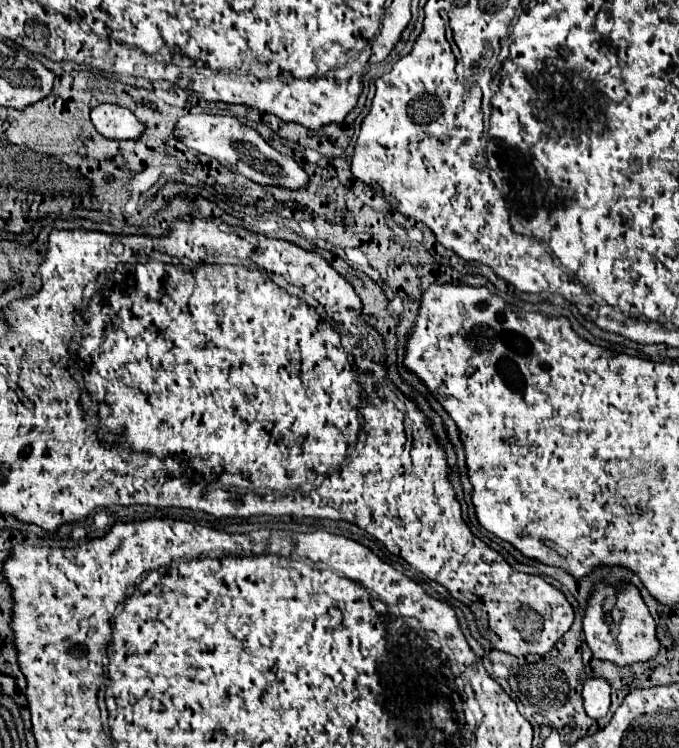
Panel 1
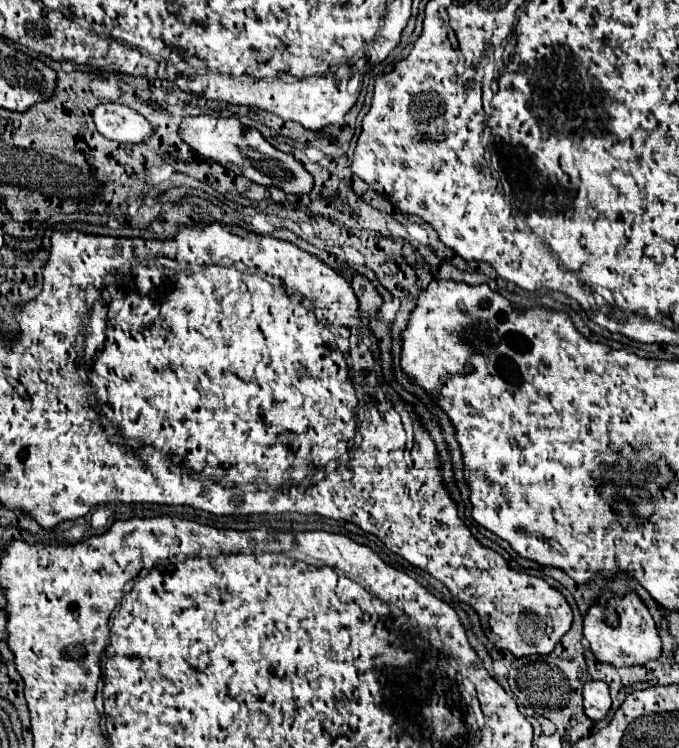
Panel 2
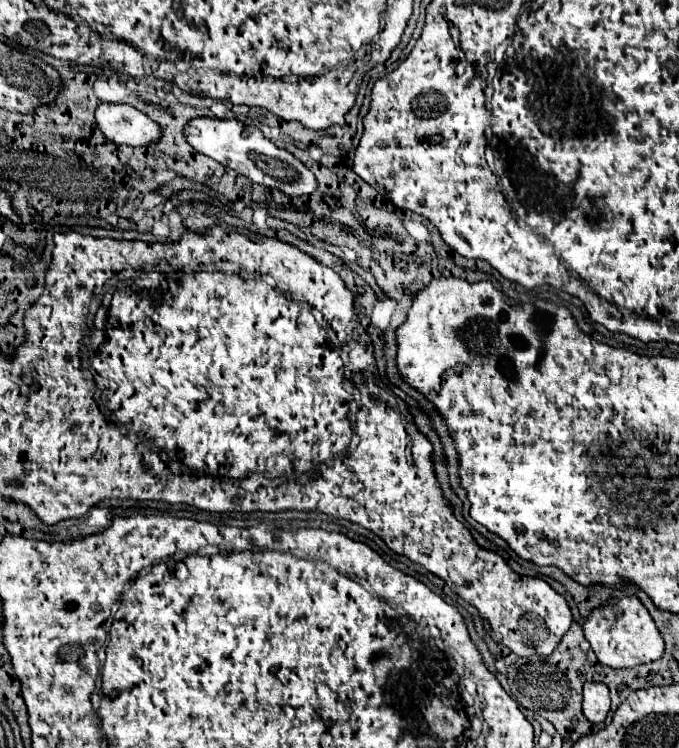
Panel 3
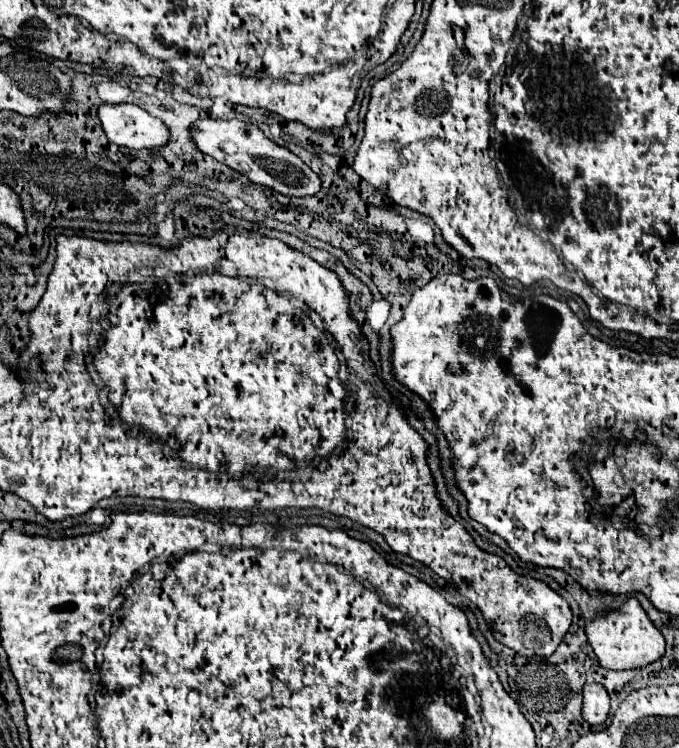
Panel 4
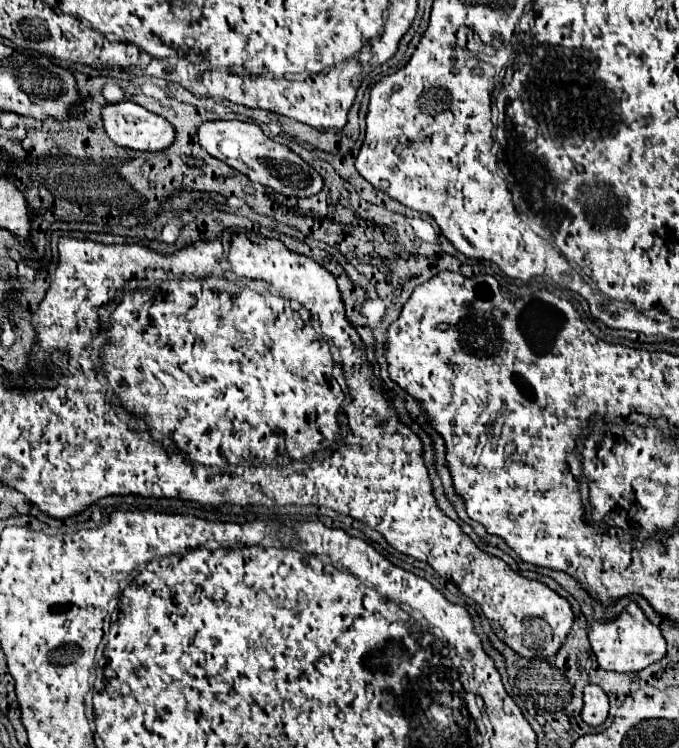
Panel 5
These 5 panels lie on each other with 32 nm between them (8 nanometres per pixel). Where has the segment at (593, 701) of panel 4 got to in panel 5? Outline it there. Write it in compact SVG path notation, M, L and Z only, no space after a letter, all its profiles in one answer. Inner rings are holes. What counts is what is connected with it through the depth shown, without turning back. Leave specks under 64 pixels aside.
M588 684L584 688L584 708L582 708L582 720L590 726L600 726L608 716L608 696L606 692L596 686Z

